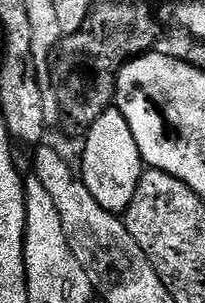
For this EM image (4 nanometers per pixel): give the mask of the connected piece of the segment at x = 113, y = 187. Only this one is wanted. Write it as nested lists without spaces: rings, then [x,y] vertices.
[[[116,111],[104,112],[84,133],[85,149],[81,152],[79,179],[97,205],[107,212],[124,213],[141,181],[143,161],[133,145],[133,135]]]

